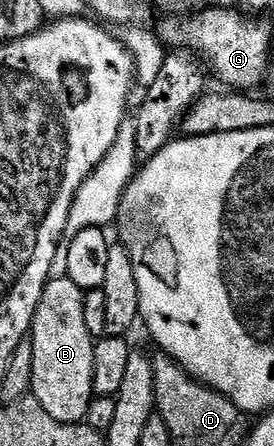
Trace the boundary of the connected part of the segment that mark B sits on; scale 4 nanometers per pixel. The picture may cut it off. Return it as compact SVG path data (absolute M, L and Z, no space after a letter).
M52 277L47 280L41 293L41 301L35 310L35 319L31 323L29 338L33 345L33 381L30 394L53 417L53 421L62 423L84 422L89 413L89 405L96 398L93 389L93 349L96 340L91 338L89 329L85 329L85 305L83 288L78 287L72 279Z

